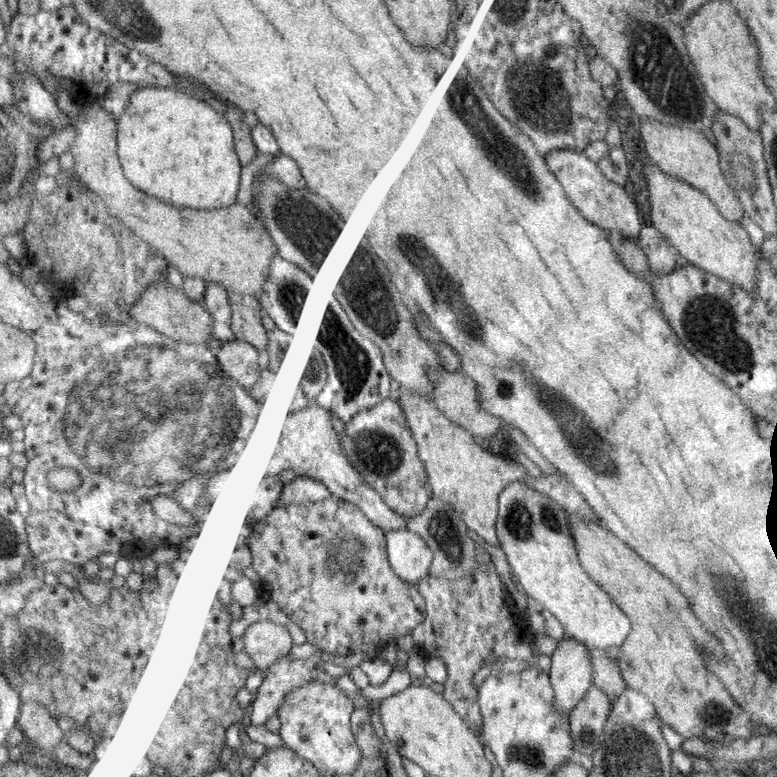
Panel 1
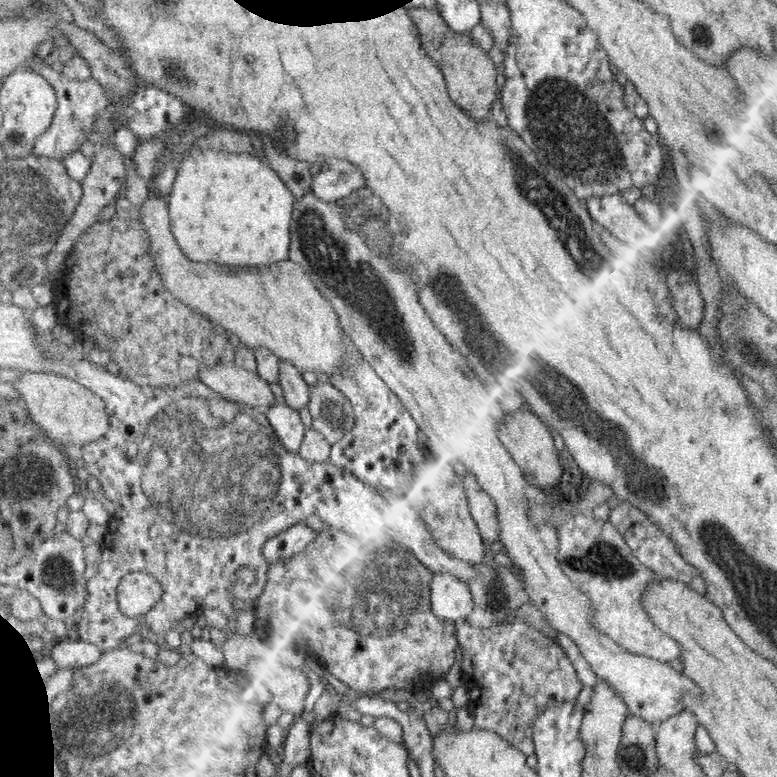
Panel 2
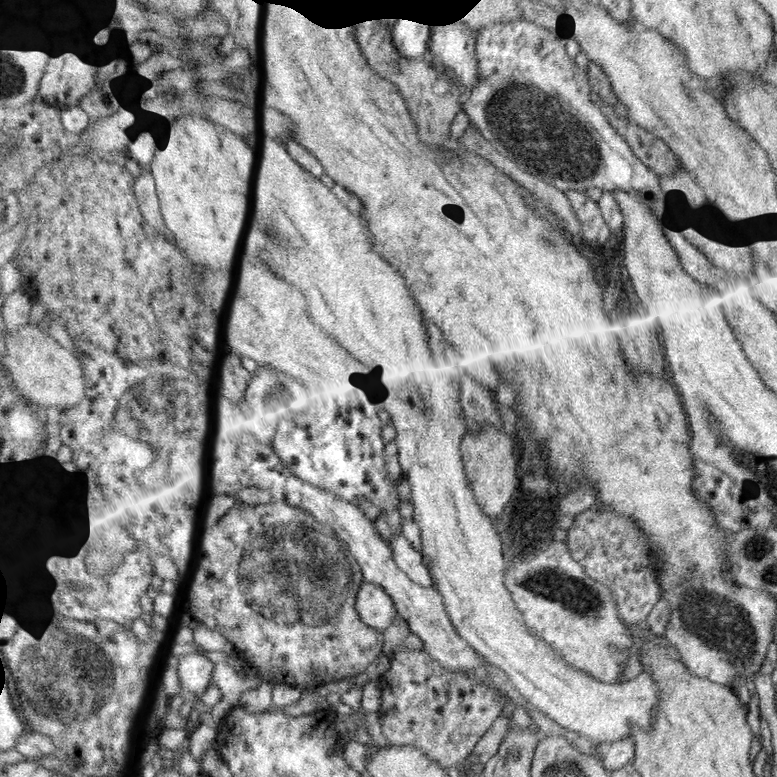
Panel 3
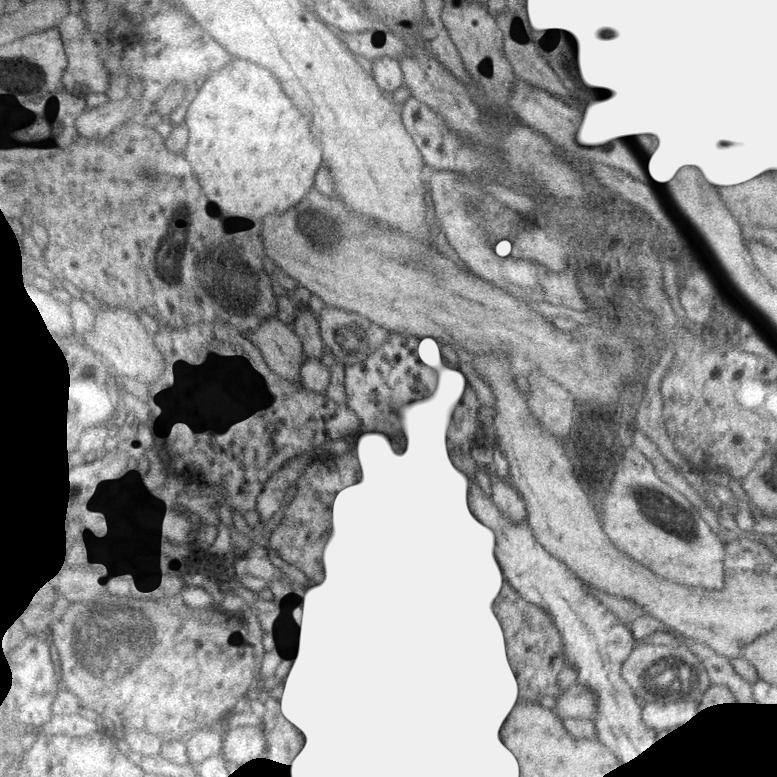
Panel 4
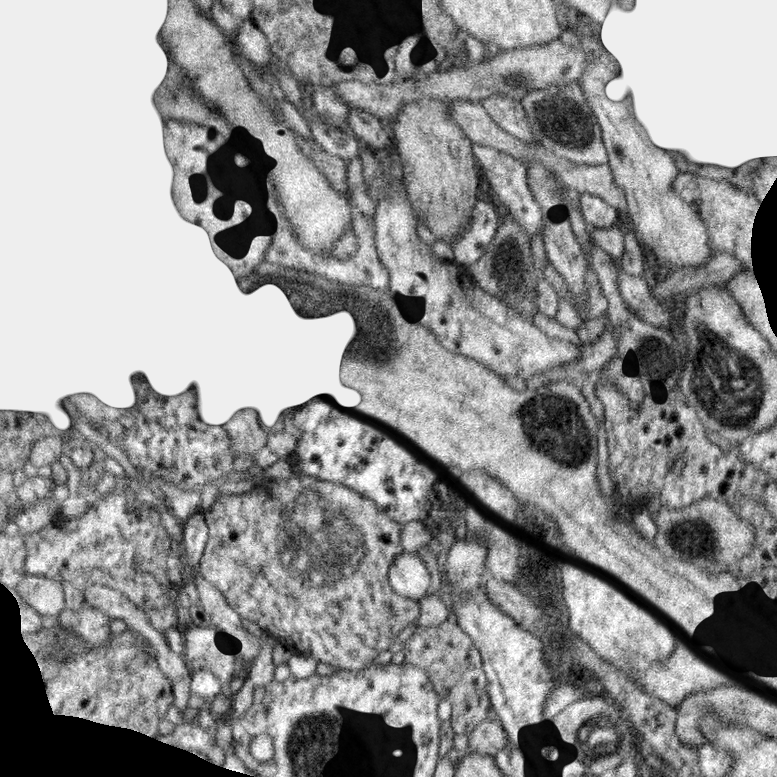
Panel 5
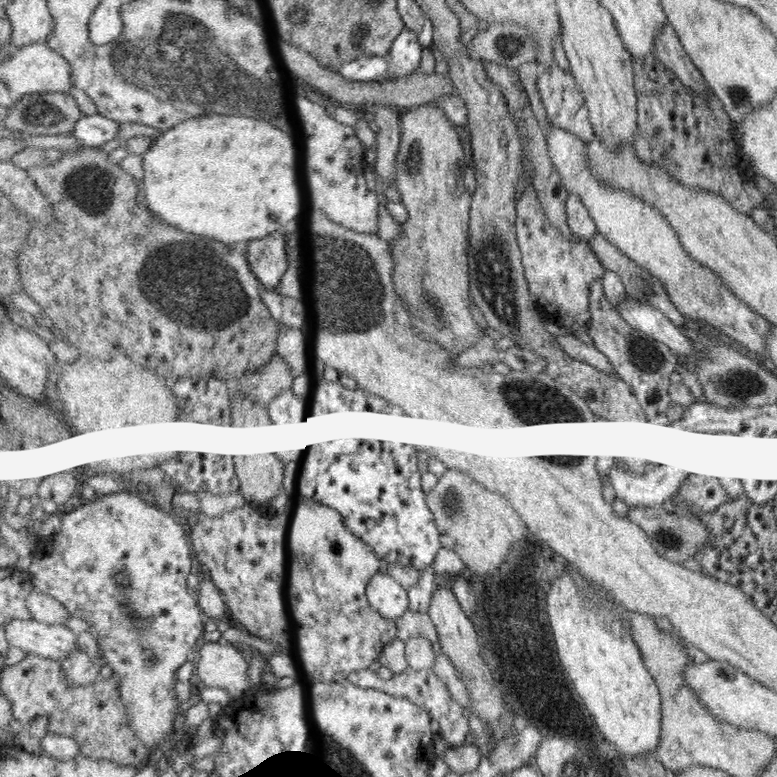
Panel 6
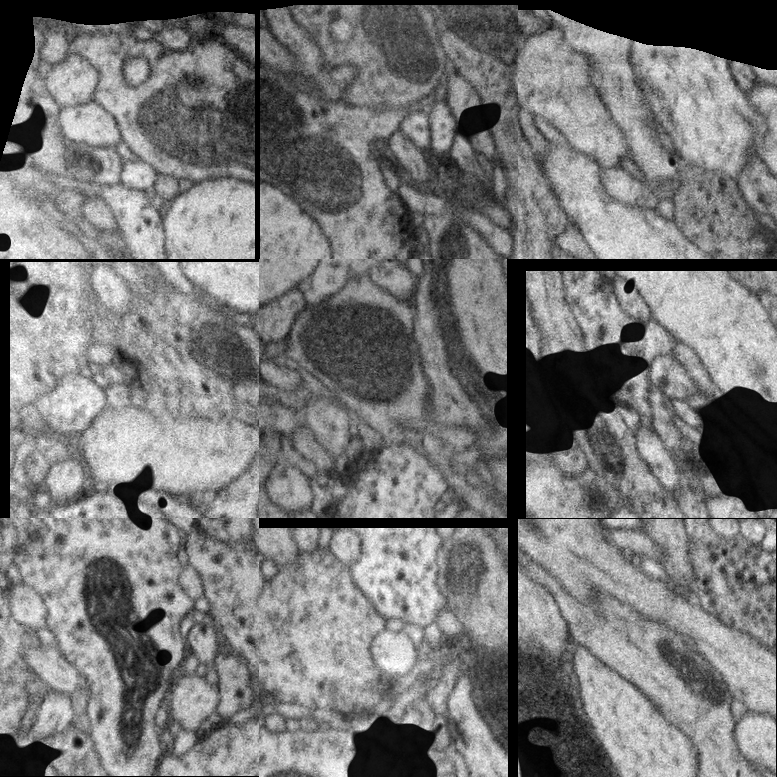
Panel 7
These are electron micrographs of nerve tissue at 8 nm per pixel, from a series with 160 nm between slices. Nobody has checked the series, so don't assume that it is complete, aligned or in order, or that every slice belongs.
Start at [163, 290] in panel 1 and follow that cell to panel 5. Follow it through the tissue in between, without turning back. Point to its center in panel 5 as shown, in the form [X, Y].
[241, 417]

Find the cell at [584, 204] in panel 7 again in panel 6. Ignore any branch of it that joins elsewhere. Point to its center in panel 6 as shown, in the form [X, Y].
[700, 294]

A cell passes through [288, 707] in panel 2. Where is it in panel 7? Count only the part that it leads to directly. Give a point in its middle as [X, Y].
[193, 702]

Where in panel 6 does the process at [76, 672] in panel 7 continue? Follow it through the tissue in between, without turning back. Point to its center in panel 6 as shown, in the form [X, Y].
[53, 640]

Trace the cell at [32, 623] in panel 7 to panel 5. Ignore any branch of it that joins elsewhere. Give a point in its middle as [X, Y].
[44, 595]

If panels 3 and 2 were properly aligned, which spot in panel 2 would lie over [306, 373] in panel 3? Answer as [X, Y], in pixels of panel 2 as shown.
[359, 390]

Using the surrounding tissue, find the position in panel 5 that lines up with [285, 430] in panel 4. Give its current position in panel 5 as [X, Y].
[224, 455]

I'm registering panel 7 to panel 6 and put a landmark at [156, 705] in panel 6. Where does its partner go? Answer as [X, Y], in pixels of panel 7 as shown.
[139, 735]

